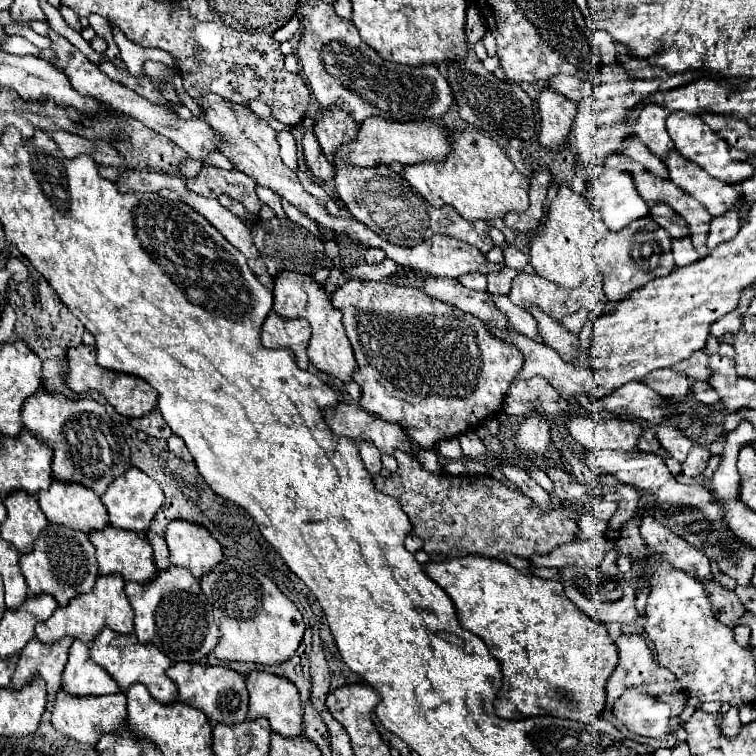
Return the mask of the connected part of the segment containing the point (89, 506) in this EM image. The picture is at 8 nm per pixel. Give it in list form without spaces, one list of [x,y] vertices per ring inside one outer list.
[[[54,480],[48,490],[38,492],[38,502],[48,522],[56,526],[68,526],[90,534],[104,530],[108,524],[108,512],[98,494],[78,484]]]

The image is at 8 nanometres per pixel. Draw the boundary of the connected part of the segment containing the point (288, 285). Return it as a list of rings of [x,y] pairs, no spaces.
[[[282,270],[274,276],[274,290],[272,292],[274,292],[274,312],[278,316],[282,316],[282,318],[304,318],[310,322],[310,326],[312,326],[312,338],[308,344],[310,362],[318,370],[332,374],[332,376],[340,378],[342,382],[350,380],[354,368],[358,368],[356,358],[354,358],[354,350],[352,350],[352,344],[344,332],[342,312],[332,306],[324,288],[318,282],[314,282],[314,278],[308,274]]]

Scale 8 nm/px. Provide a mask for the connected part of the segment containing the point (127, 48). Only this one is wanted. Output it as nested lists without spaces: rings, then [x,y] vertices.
[[[112,24],[112,32],[114,32],[114,42],[120,48],[120,58],[126,62],[126,68],[132,76],[144,76],[142,66],[144,66],[146,60],[156,60],[156,62],[174,66],[174,60],[170,58],[168,52],[162,52],[162,50],[156,50],[156,48],[144,48],[144,46],[130,42],[120,32],[120,26],[116,26],[116,24]]]

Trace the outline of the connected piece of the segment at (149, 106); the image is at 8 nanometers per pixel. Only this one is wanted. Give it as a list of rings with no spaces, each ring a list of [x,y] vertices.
[[[50,30],[50,40],[54,42],[54,44],[52,44],[52,50],[56,52],[54,64],[64,70],[64,74],[70,78],[72,86],[74,86],[78,92],[82,92],[82,94],[86,94],[86,96],[94,96],[94,98],[98,98],[100,102],[108,104],[112,110],[122,112],[122,114],[126,114],[126,116],[130,116],[130,118],[134,118],[134,120],[140,120],[140,122],[146,124],[148,128],[154,128],[158,134],[164,134],[164,136],[170,138],[174,144],[178,144],[180,148],[184,148],[184,150],[188,152],[188,156],[192,156],[192,158],[202,160],[208,152],[218,150],[218,140],[214,138],[212,128],[210,128],[204,120],[200,120],[200,118],[196,118],[196,116],[184,120],[184,118],[180,118],[174,110],[170,110],[170,108],[166,108],[166,106],[162,106],[162,104],[154,104],[154,102],[150,102],[148,98],[136,94],[134,90],[130,90],[130,88],[126,88],[126,86],[122,86],[122,84],[110,80],[110,78],[108,78],[104,72],[100,72],[76,46],[72,46],[66,38],[58,36],[58,34],[52,32],[52,30]]]

